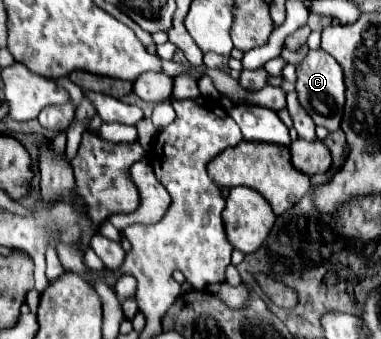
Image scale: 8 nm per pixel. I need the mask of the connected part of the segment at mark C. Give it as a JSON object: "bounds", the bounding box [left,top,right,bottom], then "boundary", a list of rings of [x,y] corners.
{"bounds":[297,49,345,131],"boundary":[[[323,49],[309,51],[305,61],[297,67],[297,95],[299,103],[305,107],[305,111],[311,115],[315,125],[325,127],[327,131],[337,131],[343,117],[343,105],[345,105],[345,81],[343,81],[343,69],[341,65]]]}

